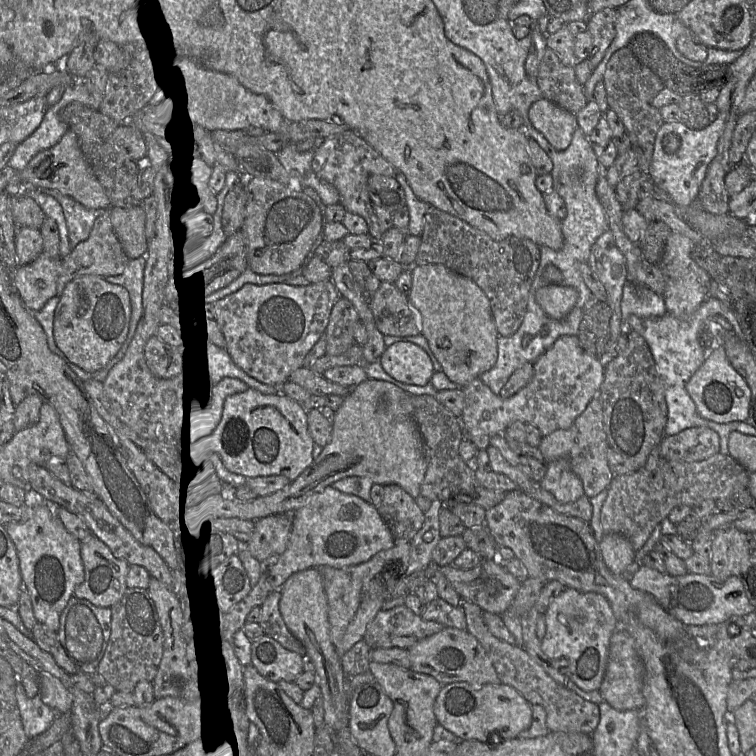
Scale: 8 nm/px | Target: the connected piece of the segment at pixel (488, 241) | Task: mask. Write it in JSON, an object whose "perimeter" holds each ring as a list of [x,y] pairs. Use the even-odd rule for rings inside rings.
{"perimeter":[[[430,207],[424,216],[424,229],[421,234],[421,244],[416,256],[415,265],[442,264],[473,280],[490,301],[493,319],[499,336],[510,337],[518,331],[523,323],[528,305],[529,292],[540,262],[540,246],[530,239],[510,236],[504,240],[496,241],[465,221],[435,207]]]}

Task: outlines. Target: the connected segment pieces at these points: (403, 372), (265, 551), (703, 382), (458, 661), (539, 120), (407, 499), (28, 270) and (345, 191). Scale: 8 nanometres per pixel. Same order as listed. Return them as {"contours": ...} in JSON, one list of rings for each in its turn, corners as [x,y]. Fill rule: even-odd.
{"contours":[[[[411,342],[386,347],[379,362],[392,378],[408,385],[425,386],[435,372],[426,351]]],[[[291,514],[268,515],[255,521],[255,529],[253,535],[251,536],[250,540],[247,543],[245,543],[245,545],[246,549],[250,552],[250,554],[259,562],[264,564],[264,571],[265,566],[269,564],[269,562],[276,559],[285,551],[289,541],[291,528],[292,528]]],[[[722,344],[708,350],[703,365],[686,385],[687,392],[695,402],[697,411],[705,419],[717,423],[746,422],[749,417],[751,390],[746,380],[737,372],[727,358]]],[[[445,627],[408,648],[410,667],[414,672],[428,674],[442,685],[454,682],[469,684],[502,684],[497,672],[480,642],[467,630]]],[[[540,99],[530,107],[529,119],[534,128],[559,151],[571,145],[573,134],[579,127],[575,114],[547,99]]],[[[388,484],[383,487],[383,498],[378,508],[378,512],[390,530],[395,540],[410,541],[422,528],[425,521],[425,514],[416,503],[415,498],[410,496],[400,486]]],[[[41,253],[32,262],[13,271],[14,289],[32,312],[40,310],[56,294],[59,258]]],[[[352,130],[344,131],[329,138],[315,149],[312,169],[317,177],[333,185],[339,193],[339,203],[347,212],[361,216],[367,223],[368,234],[373,241],[381,241],[383,232],[373,210],[367,189],[367,181],[371,175],[379,174],[395,177],[398,171],[386,161],[378,151]]]]}

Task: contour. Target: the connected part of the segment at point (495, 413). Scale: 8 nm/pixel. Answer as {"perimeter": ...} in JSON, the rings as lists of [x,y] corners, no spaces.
{"perimeter":[[[563,335],[534,363],[534,373],[529,383],[516,395],[504,399],[495,394],[480,377],[463,389],[465,407],[461,424],[472,436],[489,437],[503,434],[515,421],[535,426],[542,436],[572,426],[585,411],[590,401],[599,395],[605,379],[604,363],[588,354],[580,345],[577,336]]]}

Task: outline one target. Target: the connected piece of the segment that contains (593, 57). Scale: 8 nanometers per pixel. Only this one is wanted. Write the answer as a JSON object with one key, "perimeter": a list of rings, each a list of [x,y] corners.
{"perimeter":[[[605,8],[591,15],[588,30],[593,38],[593,49],[588,58],[591,70],[595,70],[603,60],[616,36],[617,8]]]}

